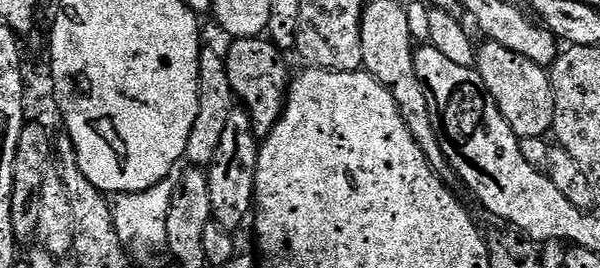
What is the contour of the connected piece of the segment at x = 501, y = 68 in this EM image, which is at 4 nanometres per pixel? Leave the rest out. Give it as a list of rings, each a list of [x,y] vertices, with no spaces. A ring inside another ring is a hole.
[[[494,40],[482,45],[477,48],[475,67],[483,78],[483,86],[487,86],[491,98],[495,98],[495,106],[499,106],[499,114],[503,114],[507,126],[511,126],[520,141],[548,137],[555,118],[555,98],[548,71],[535,66],[531,58],[523,58],[523,54],[515,54],[515,50],[507,50],[507,46],[499,46]]]

